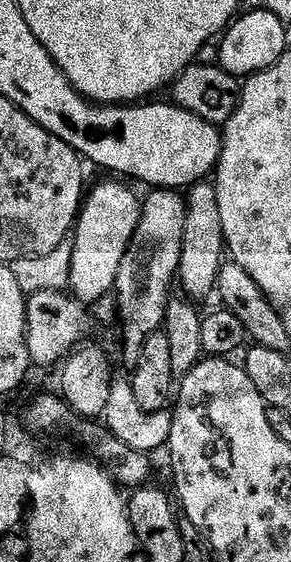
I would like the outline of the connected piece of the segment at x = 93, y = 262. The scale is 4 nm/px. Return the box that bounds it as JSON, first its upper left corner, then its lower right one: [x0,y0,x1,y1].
[68,180,142,304]

